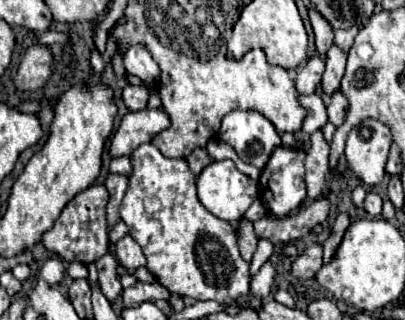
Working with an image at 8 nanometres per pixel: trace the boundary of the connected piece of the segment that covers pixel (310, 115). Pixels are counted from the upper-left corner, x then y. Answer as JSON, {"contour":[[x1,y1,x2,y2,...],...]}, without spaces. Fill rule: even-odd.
{"contour":[[315,93,313,95,301,95,299,105,307,111,307,117,305,117,303,127,301,127,305,133,311,135,311,133,319,131,327,123,327,109,325,109,319,95,315,95]]}

